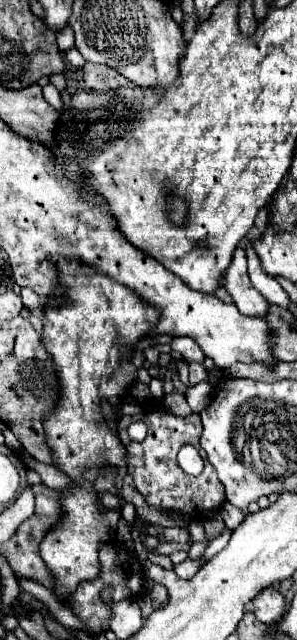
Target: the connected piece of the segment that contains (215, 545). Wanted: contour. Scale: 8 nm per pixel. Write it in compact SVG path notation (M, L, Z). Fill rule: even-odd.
M226 527L225 531L223 531L221 535L218 535L220 537L215 537L215 539L209 542L209 545L202 557L205 560L209 560L217 553L219 553L219 551L225 548L225 546L228 544L228 541L230 540L231 537L231 533L232 531Z

